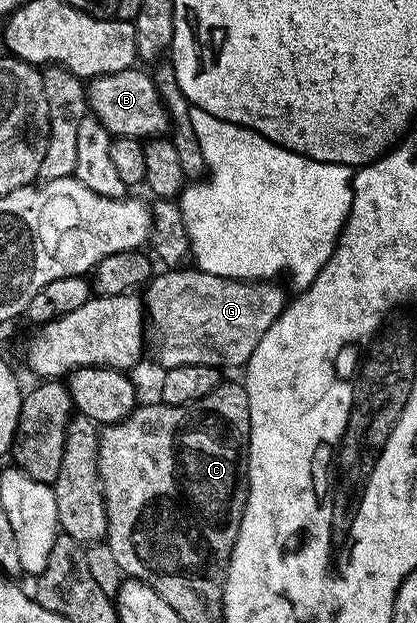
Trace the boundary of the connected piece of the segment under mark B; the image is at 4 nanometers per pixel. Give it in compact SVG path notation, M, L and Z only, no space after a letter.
M139 68L99 75L87 86L87 110L108 128L110 135L138 140L160 139L170 133L169 114L152 77Z

